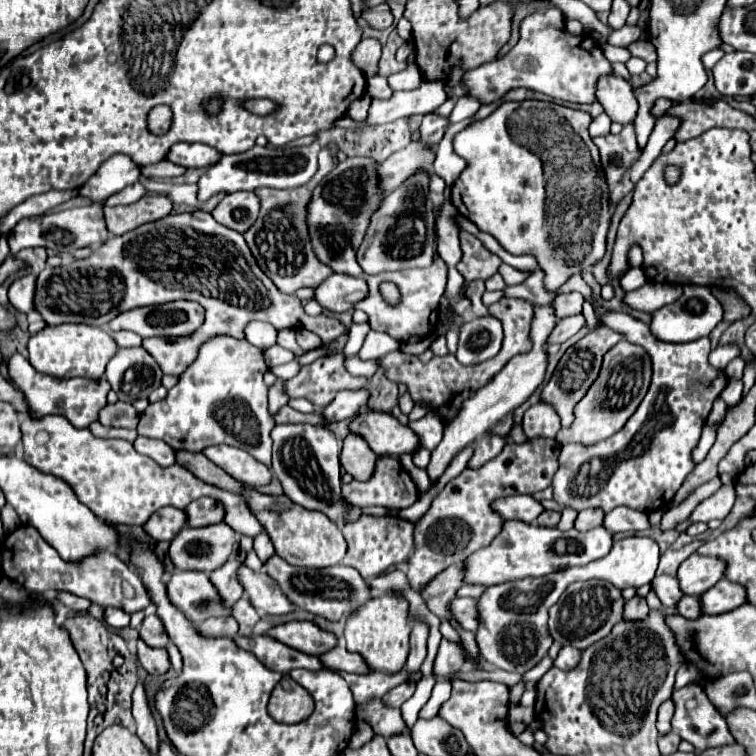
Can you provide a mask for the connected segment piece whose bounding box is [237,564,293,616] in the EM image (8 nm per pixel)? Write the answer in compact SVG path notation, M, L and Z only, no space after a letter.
M243 564L237 570L237 578L259 614L281 616L293 610L293 604L287 600L287 596L281 592L277 582L267 574L265 568L255 572Z

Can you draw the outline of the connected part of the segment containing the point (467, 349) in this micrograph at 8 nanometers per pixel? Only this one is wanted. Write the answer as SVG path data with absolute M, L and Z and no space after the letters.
M475 318L471 322L465 322L459 330L459 348L455 356L461 364L467 366L485 362L501 350L501 340L503 328L499 326L497 318Z

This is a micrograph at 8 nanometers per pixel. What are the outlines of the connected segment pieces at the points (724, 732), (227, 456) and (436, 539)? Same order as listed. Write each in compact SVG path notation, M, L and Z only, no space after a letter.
M689 684L685 688L675 690L673 694L673 704L675 704L675 716L671 720L673 732L677 732L683 740L691 742L695 746L695 752L703 752L711 746L725 746L725 744L735 744L725 718L715 710L715 706L709 702L705 690L699 684Z
M219 444L219 446L209 446L207 450L203 450L203 454L219 468L223 468L231 478L243 484L265 486L271 482L269 468L263 466L261 462L255 462L255 458L251 458L251 454L247 454L245 450Z
M527 440L525 444L513 444L507 442L503 452L499 454L499 458L493 458L493 462L487 462L487 466L481 466L479 470L471 470L465 468L457 478L453 478L451 482L445 484L445 488L433 498L431 508L427 510L427 514L415 524L415 550L407 562L407 580L409 586L415 592L421 592L439 572L443 572L447 566L451 564L463 564L473 552L477 552L479 548L485 548L493 542L493 538L501 532L503 528L503 518L499 512L495 512L491 508L491 504L497 498L503 496L515 496L515 494L535 494L541 492L545 488L549 488L553 484L553 476L557 472L557 458L559 458L559 450L561 446L557 444L557 440Z

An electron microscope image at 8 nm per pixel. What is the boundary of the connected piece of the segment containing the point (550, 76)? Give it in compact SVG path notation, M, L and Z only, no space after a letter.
M547 8L535 12L521 22L521 38L517 46L503 58L487 62L465 74L469 94L479 98L483 104L501 100L513 88L529 88L543 92L557 100L567 100L575 104L597 102L595 90L601 76L611 76L613 66L605 58L601 46L591 34L571 34L565 28L565 18L561 10Z

